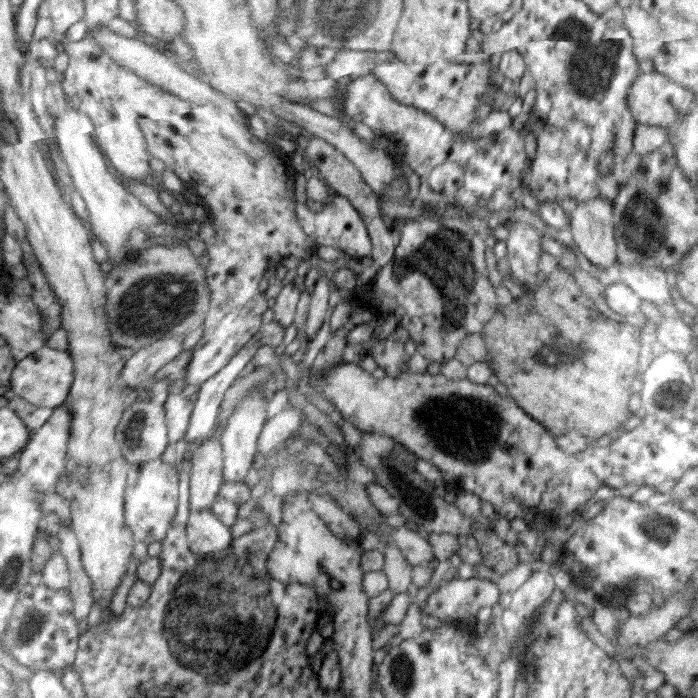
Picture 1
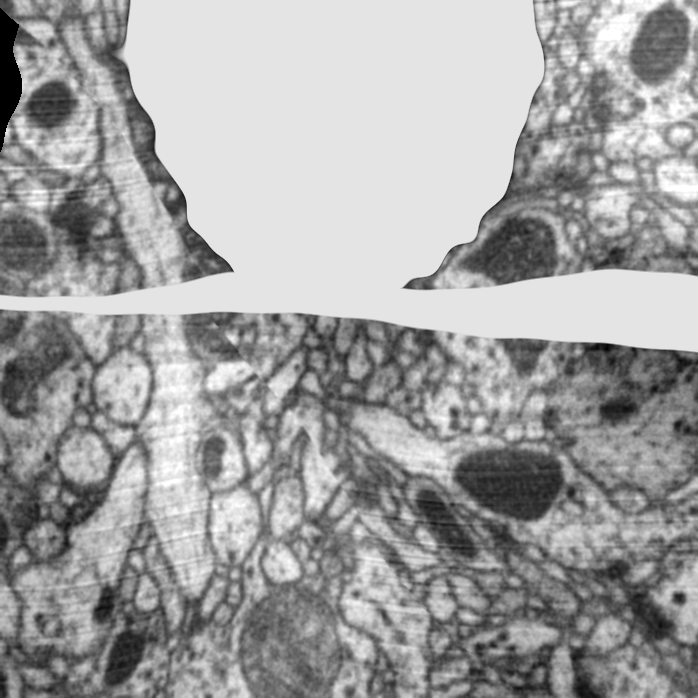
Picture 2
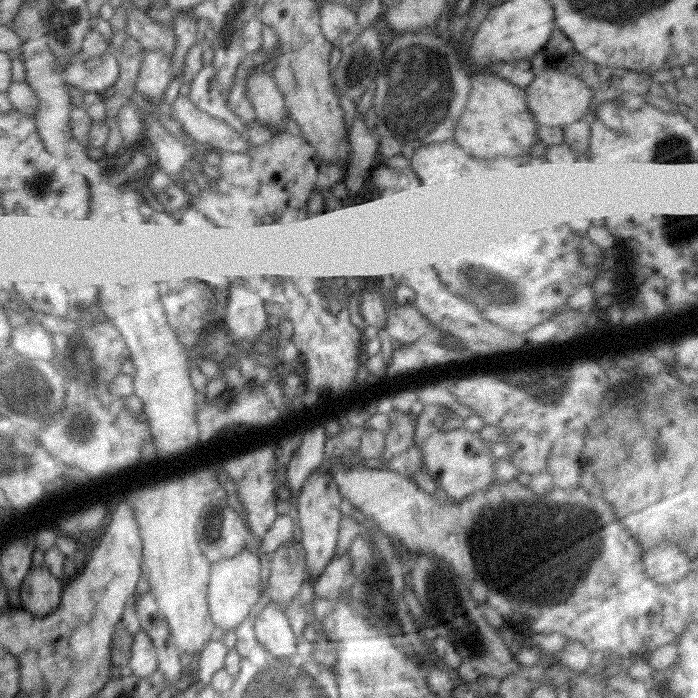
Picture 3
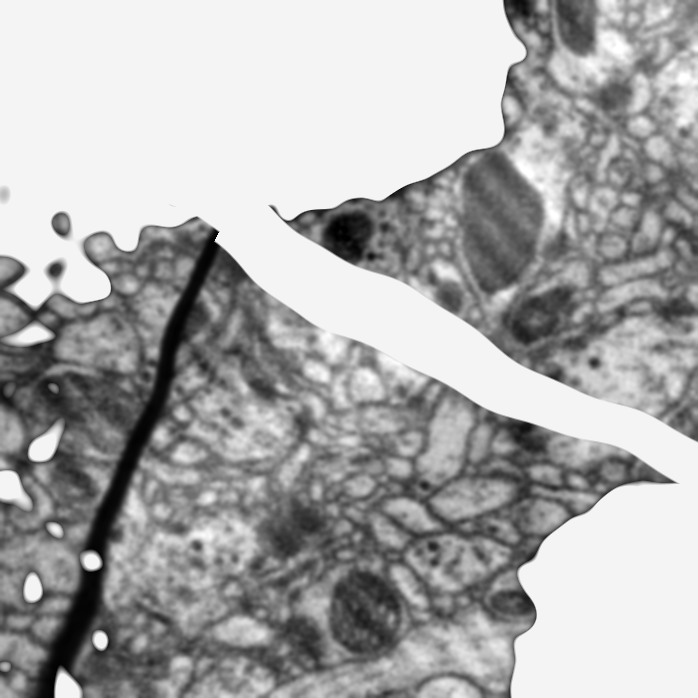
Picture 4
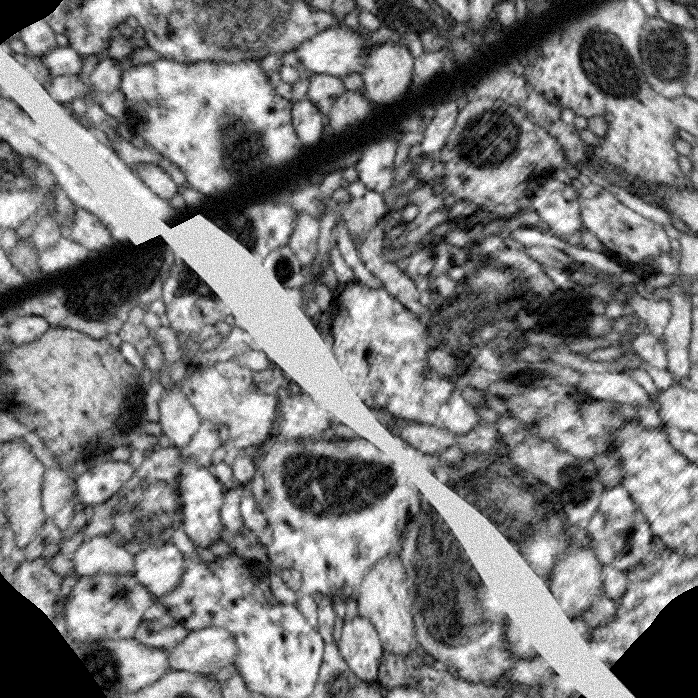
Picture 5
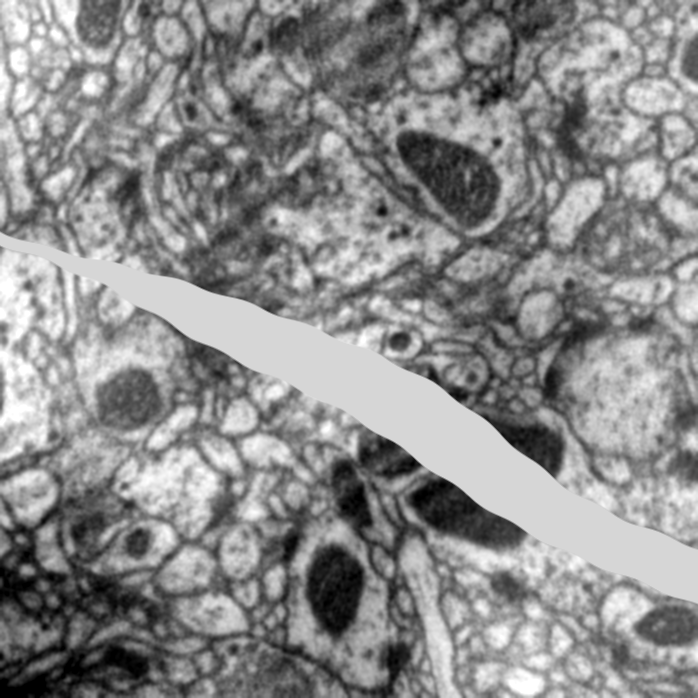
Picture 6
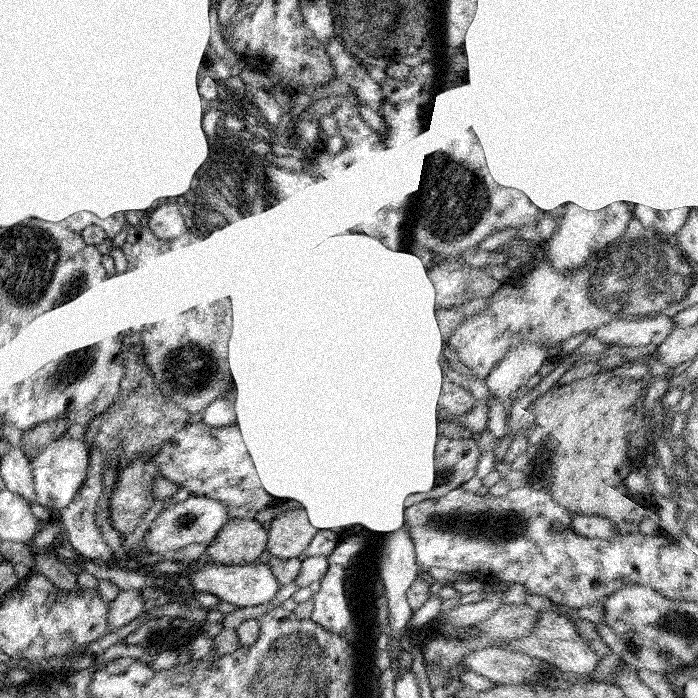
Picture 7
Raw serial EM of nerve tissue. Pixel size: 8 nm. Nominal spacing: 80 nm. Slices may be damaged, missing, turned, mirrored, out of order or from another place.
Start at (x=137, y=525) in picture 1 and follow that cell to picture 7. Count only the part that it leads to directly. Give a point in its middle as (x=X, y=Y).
(x=239, y=544)

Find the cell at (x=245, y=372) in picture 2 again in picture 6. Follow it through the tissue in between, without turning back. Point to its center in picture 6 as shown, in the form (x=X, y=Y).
(x=183, y=418)

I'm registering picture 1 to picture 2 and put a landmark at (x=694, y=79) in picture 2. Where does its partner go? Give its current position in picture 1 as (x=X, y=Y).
(x=625, y=86)

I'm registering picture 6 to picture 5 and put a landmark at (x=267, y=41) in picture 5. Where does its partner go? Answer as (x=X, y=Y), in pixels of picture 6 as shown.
(x=271, y=653)

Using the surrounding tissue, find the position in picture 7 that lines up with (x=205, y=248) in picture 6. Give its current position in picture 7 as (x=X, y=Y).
(x=242, y=212)

